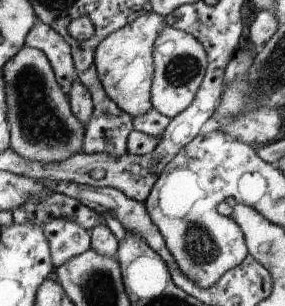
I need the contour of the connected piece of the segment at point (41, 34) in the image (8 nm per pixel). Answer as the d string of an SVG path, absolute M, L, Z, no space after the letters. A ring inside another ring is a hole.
M40 20L29 30L29 34L25 38L25 46L45 51L52 63L53 70L56 72L57 81L68 97L73 80L78 78L71 46L60 36L59 32Z

